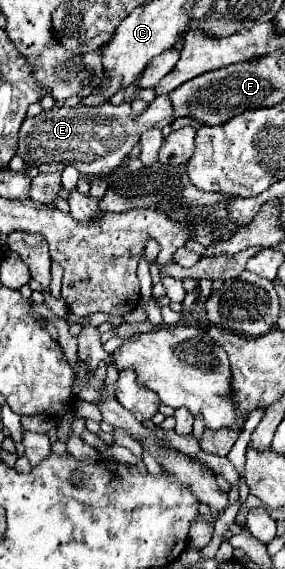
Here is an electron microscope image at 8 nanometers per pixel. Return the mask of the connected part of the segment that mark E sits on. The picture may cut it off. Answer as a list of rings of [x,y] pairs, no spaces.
[[[168,94],[156,96],[156,100],[138,116],[132,116],[130,102],[122,102],[120,106],[114,106],[110,102],[102,102],[98,106],[66,106],[64,110],[44,110],[34,118],[24,118],[22,128],[18,132],[18,156],[28,164],[28,168],[36,172],[62,172],[66,166],[74,166],[82,178],[106,178],[110,176],[122,162],[128,158],[130,150],[138,144],[142,132],[150,128],[164,128],[174,122],[174,110]]]

